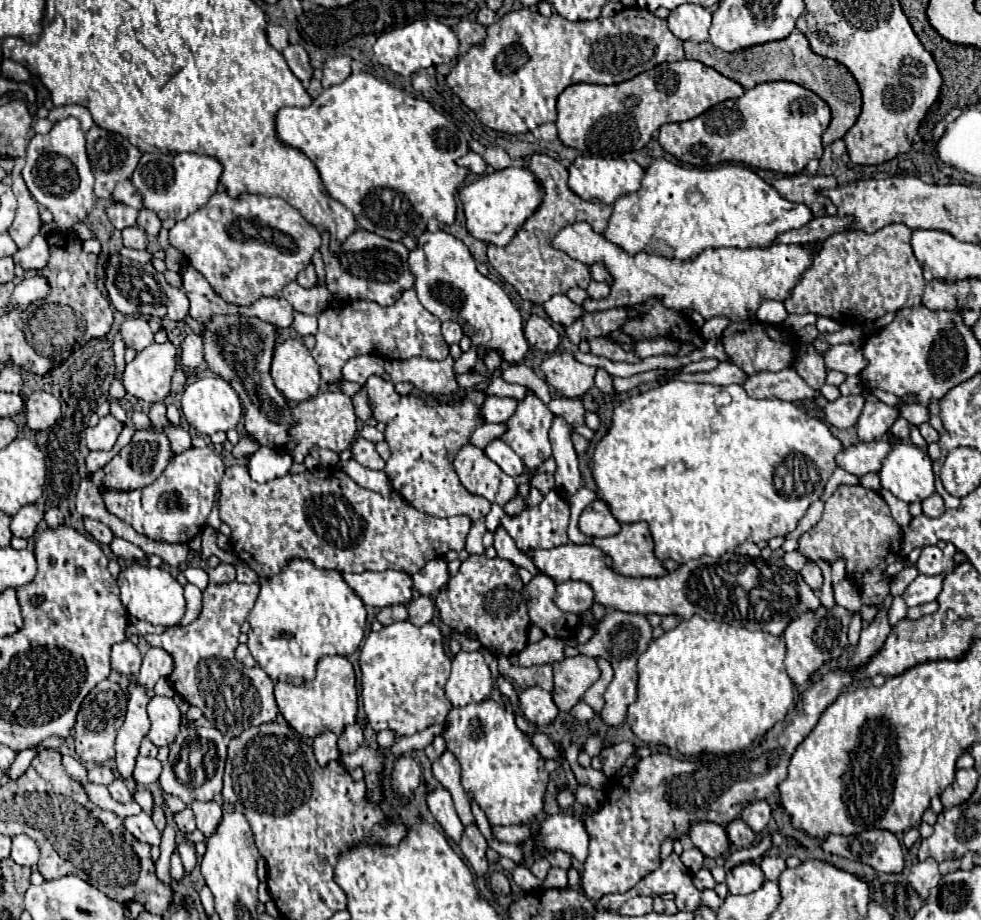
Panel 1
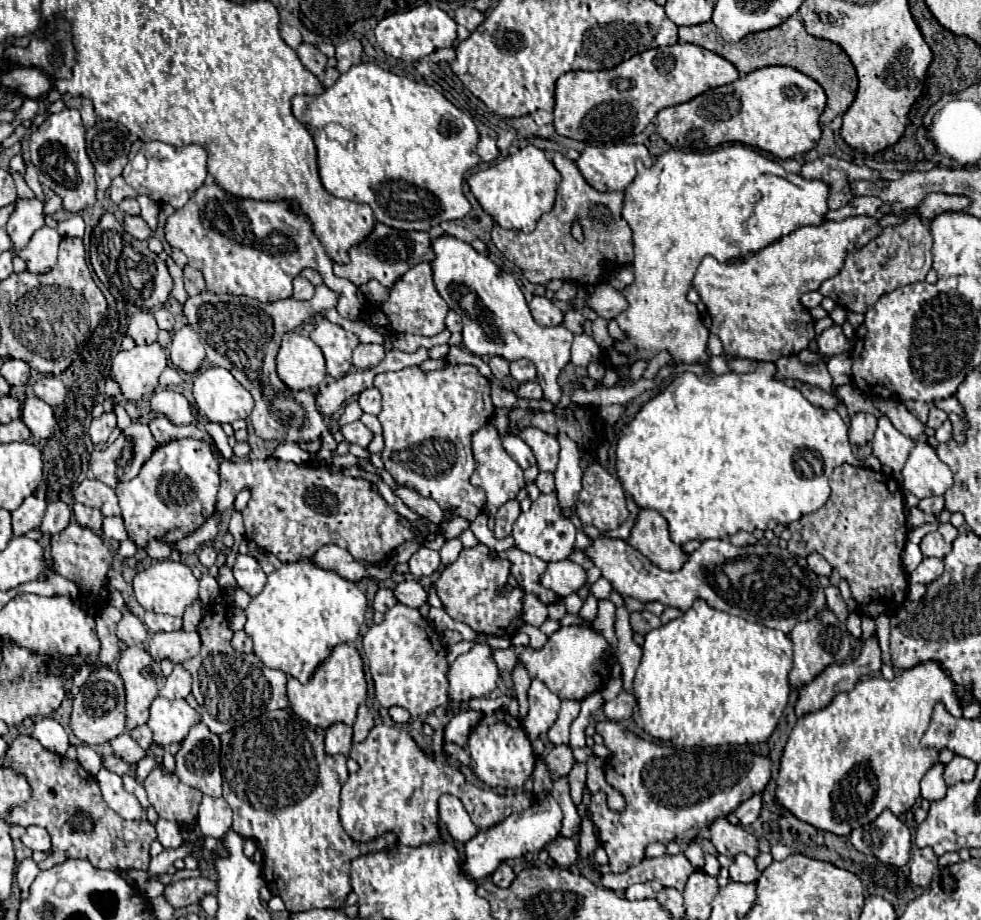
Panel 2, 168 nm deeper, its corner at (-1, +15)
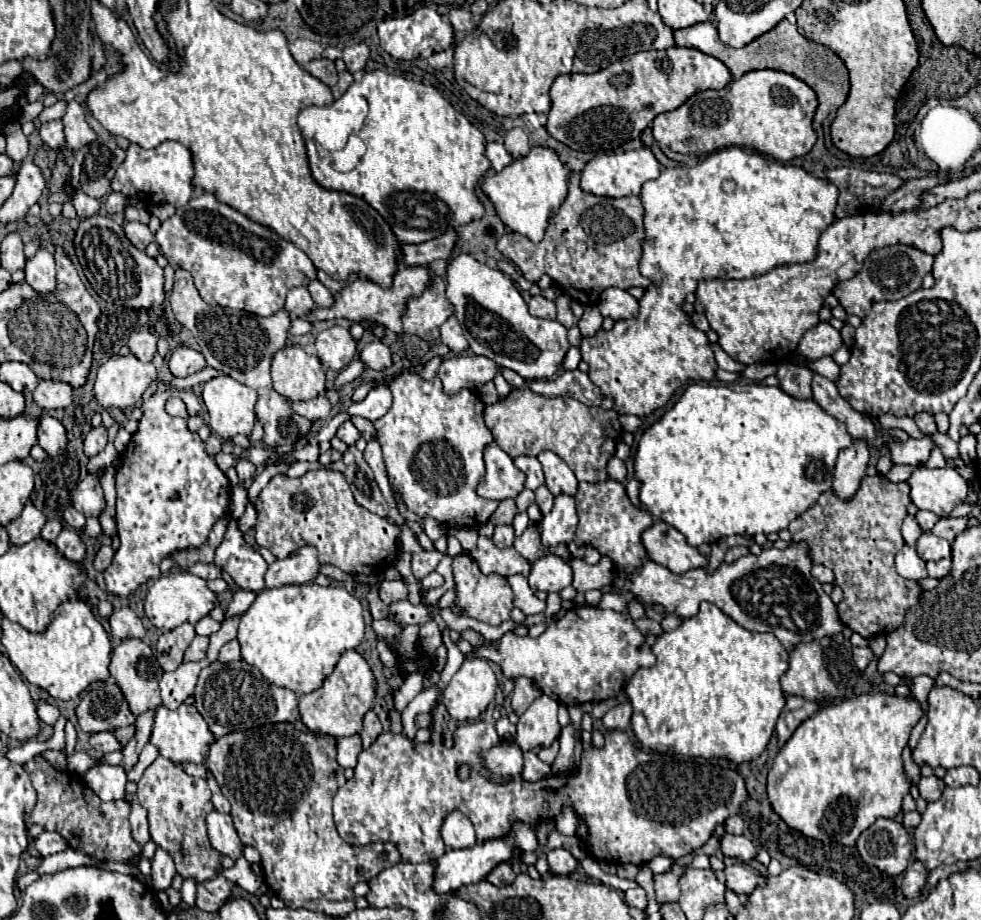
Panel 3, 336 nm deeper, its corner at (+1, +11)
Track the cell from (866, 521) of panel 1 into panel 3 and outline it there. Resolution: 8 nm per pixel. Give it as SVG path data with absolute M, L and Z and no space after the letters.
M884 475L864 477L858 493L852 501L838 501L832 491L820 495L818 503L810 507L806 513L796 517L788 531L792 533L792 541L808 541L810 555L814 563L822 563L830 567L836 575L836 585L844 591L844 599L838 603L838 613L844 625L852 631L860 633L864 639L874 635L886 635L902 627L904 615L910 607L914 607L920 597L922 589L918 581L908 581L896 573L894 557L904 547L904 539L900 535L902 521L906 517L906 507L910 505L910 487L908 483L890 483Z

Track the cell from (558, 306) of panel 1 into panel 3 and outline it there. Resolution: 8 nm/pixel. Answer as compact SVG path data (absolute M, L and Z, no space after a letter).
M610 287L610 289L606 289L600 295L600 313L604 317L612 317L614 321L618 321L618 319L630 319L630 317L636 317L638 311L640 311L638 299L632 297L624 289Z

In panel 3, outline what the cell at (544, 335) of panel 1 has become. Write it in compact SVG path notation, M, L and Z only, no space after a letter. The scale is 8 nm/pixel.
M542 295L532 297L530 303L528 303L528 307L530 307L530 313L532 313L534 317L542 317L542 319L556 319L556 305L554 305L554 301L544 299Z

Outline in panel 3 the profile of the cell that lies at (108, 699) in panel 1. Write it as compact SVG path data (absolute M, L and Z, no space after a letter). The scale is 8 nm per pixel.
M112 679L92 683L82 693L76 715L80 729L86 733L112 731L116 727L134 725L136 721L136 715L130 711L128 701Z

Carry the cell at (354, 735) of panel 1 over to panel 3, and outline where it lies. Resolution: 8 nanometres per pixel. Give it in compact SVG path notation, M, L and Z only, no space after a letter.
M368 711L366 717L364 717L364 731L362 731L362 741L364 741L364 749L368 749L376 737L382 733L382 725L380 725L380 719L374 711Z

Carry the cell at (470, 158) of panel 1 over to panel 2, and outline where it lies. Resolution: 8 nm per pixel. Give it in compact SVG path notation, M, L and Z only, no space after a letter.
M480 137L480 143L478 143L478 155L482 161L492 161L498 157L498 147L496 147L496 141L490 139L490 137Z

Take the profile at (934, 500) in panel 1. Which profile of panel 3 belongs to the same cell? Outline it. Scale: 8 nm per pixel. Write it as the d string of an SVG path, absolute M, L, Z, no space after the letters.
M918 511L918 513L916 513L916 521L918 521L922 533L930 533L938 519L940 519L940 517L936 517L934 513L928 513L928 511Z

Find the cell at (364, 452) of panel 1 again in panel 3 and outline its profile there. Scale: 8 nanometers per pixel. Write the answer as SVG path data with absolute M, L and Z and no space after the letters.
M344 421L344 423L338 427L336 437L342 439L346 445L354 445L356 439L360 437L360 433L358 433L358 429L352 425L352 421Z

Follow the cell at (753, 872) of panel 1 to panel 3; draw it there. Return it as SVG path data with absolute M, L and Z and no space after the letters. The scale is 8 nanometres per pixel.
M736 861L734 865L726 867L724 873L726 873L726 887L732 889L736 895L750 895L758 885L756 875L746 863Z

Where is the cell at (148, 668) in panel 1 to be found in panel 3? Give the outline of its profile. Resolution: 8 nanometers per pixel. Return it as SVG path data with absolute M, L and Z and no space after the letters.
M194 637L194 641L190 643L190 647L186 649L184 661L202 661L206 657L206 649L208 649L208 637Z

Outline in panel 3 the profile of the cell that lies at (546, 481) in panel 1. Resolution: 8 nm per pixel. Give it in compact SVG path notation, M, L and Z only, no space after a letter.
M540 485L540 487L536 489L536 505L540 507L542 515L546 515L546 513L550 513L550 511L552 511L554 495L548 491L548 487L546 487L546 485Z

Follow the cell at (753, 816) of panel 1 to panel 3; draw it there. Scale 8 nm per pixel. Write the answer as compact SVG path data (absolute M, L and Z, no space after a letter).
M734 815L734 817L730 817L730 819L724 823L724 831L726 831L726 833L742 835L742 829L744 829L744 823L742 823L742 817L740 817L740 815Z

